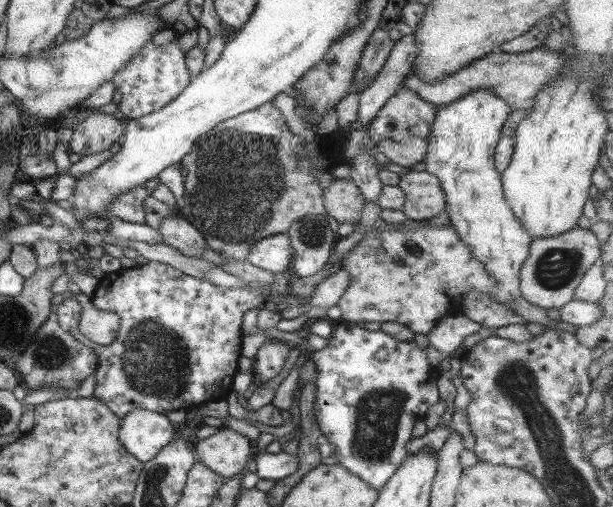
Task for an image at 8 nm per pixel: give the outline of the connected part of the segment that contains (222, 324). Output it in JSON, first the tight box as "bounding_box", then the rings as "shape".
{"bounding_box":[56,261,264,420],"shape":[[[158,261],[139,264],[136,268],[123,267],[100,277],[100,283],[91,297],[92,302],[97,309],[112,311],[120,317],[118,335],[111,345],[95,344],[81,332],[71,331],[67,301],[63,300],[56,311],[59,325],[68,335],[83,346],[91,348],[98,356],[93,399],[106,405],[120,420],[134,409],[165,414],[165,411],[188,411],[211,401],[227,400],[233,390],[233,378],[238,373],[244,313],[259,309],[264,301],[264,296],[258,289],[225,289],[204,279],[185,275],[182,271]]]}

